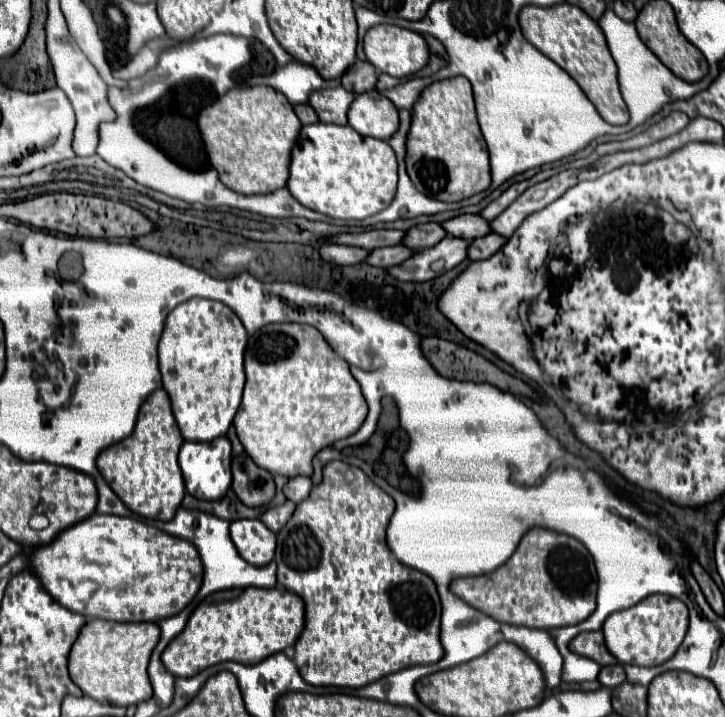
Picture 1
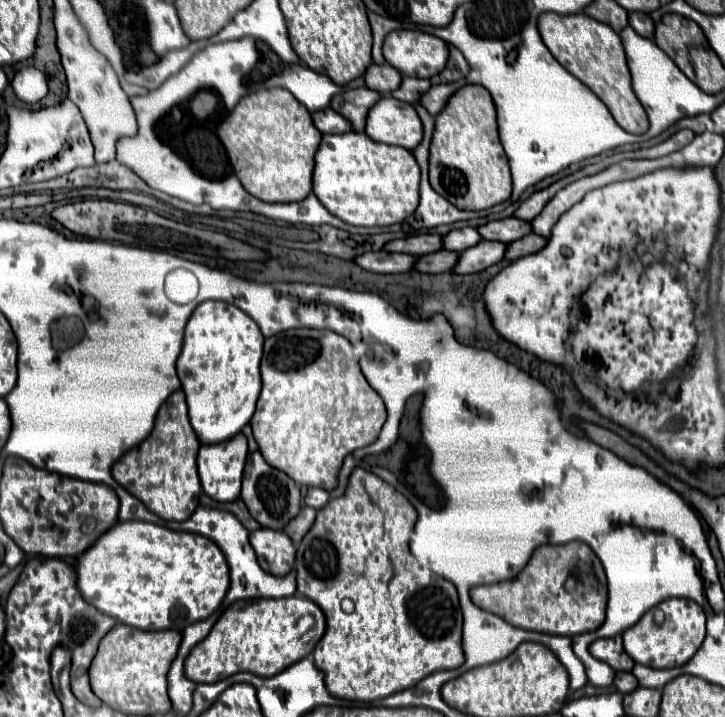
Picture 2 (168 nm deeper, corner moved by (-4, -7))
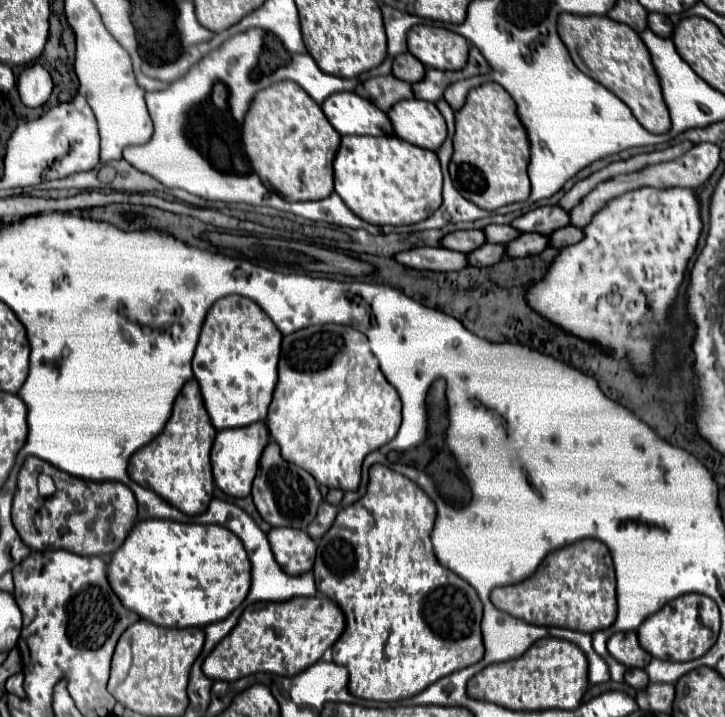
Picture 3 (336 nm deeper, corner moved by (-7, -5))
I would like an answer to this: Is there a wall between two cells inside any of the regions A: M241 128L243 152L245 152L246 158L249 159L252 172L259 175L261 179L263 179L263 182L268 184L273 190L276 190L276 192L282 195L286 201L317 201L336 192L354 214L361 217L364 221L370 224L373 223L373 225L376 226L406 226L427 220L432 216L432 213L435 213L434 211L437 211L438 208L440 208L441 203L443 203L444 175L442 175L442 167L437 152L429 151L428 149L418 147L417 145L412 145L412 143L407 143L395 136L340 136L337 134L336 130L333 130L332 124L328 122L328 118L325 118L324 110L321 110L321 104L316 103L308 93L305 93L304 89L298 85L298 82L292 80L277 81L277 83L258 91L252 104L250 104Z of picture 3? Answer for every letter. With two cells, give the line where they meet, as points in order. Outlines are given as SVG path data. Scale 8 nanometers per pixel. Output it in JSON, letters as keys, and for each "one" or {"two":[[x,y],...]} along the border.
{"A":{"two":[[341,136],[335,156],[332,159],[332,178],[335,191]]}}

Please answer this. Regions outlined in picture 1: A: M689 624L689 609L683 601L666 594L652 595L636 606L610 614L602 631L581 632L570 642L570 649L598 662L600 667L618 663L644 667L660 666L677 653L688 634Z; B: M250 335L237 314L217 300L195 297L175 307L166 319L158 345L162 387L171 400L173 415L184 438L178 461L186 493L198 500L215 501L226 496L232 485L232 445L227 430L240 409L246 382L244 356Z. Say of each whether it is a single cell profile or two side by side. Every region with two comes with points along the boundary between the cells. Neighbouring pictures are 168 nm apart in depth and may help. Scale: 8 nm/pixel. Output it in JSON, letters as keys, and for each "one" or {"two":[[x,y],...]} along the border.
{"A":{"two":[[602,630],[604,644],[618,662]]},"B":{"two":[[226,435],[215,437],[209,441],[184,441]]}}

